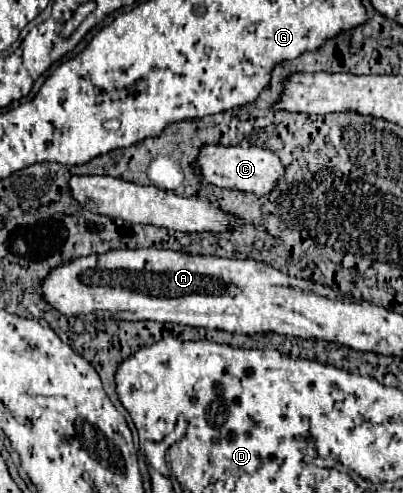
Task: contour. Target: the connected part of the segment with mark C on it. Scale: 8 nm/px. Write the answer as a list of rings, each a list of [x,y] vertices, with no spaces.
[[[204,146],[200,150],[200,156],[196,160],[196,168],[202,174],[202,180],[206,184],[228,188],[228,190],[240,190],[240,192],[252,192],[262,194],[262,190],[274,190],[280,180],[284,178],[284,164],[280,158],[264,148],[258,146]]]

